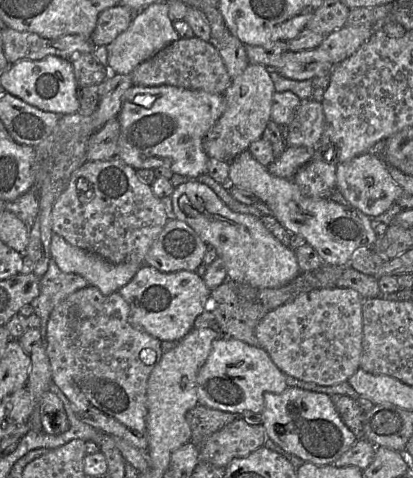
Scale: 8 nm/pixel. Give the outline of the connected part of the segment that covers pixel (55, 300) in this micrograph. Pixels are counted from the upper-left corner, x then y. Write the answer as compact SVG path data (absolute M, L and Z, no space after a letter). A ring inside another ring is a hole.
M51 258L45 275L40 280L40 293L31 302L40 318L42 340L47 340L47 324L54 308L72 293L89 286L88 281L74 273L62 272Z

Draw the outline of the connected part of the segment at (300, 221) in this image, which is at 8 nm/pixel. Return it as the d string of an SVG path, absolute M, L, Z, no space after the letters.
M243 151L229 163L229 182L232 186L254 193L264 202L281 225L291 234L302 236L320 255L325 264L348 266L360 248L372 248L378 235L371 218L354 212L331 199L310 198L302 194L292 179L270 174L249 152Z

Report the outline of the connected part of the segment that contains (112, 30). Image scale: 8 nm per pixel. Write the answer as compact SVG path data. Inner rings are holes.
M120 3L103 10L90 38L94 46L108 46L129 27L134 15L133 10Z

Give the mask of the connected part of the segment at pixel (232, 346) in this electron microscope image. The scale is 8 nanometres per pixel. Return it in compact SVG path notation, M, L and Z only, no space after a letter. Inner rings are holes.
M218 338L212 343L212 350L197 375L199 405L221 411L241 414L244 411L262 413L264 393L280 394L288 387L284 374L261 347L249 345L240 340Z

